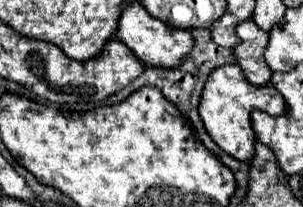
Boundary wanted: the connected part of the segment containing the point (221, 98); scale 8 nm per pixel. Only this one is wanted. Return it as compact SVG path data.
M227 65L215 69L203 87L203 97L199 103L199 115L203 117L205 129L211 139L231 157L239 161L251 161L255 153L255 131L251 127L251 111L265 111L269 115L281 115L285 111L285 99L273 85L255 87L245 77L239 65Z

